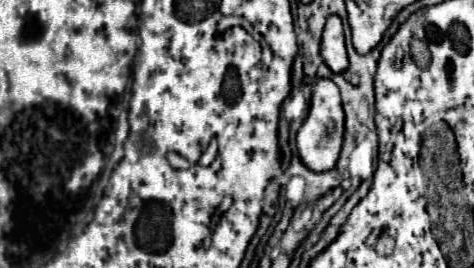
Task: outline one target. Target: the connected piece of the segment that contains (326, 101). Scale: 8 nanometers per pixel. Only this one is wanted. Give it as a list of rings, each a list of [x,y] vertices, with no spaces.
[[[317,80],[311,96],[311,106],[309,106],[309,116],[303,122],[303,126],[297,132],[297,148],[303,164],[311,168],[313,172],[327,172],[335,168],[335,162],[341,152],[343,144],[343,132],[345,132],[345,114],[341,106],[341,96],[339,88],[331,80]]]

